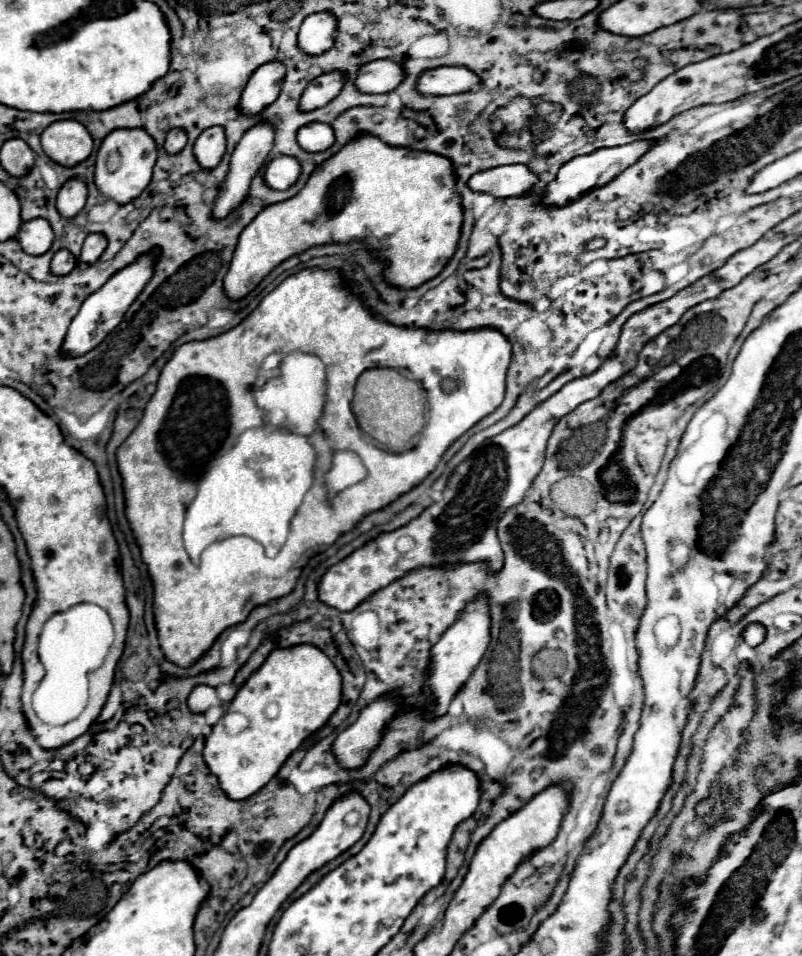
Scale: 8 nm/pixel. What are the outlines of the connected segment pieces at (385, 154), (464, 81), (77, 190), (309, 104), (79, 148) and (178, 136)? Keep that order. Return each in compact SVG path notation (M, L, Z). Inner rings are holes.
M360 132L356 138L352 138L350 142L346 142L342 146L342 150L338 154L334 154L332 158L324 160L322 164L318 164L314 168L314 172L310 174L306 186L296 194L292 196L290 200L284 200L284 202L278 202L278 204L270 204L266 206L240 234L240 240L238 240L238 246L236 246L236 252L234 252L234 258L230 262L230 270L226 274L226 280L224 280L224 290L226 294L232 298L232 300L240 300L244 298L248 292L252 292L262 280L264 276L268 276L280 262L284 262L286 258L302 252L304 248L308 246L318 246L318 244L334 244L334 242L350 242L350 240L364 240L366 244L370 244L372 248L380 248L382 250L382 256L390 258L390 268L386 270L386 278L388 282L392 282L394 286L400 286L400 288L416 288L420 284L424 284L426 280L438 276L442 272L442 268L448 264L448 260L454 256L456 248L458 248L458 240L460 240L460 234L462 234L462 222L464 222L464 208L462 208L462 198L456 190L456 172L454 172L454 164L450 158L446 156L440 156L440 154L434 154L434 152L416 152L416 150L410 150L410 148L400 148L400 146L390 146L386 144L384 140L380 140L378 136L372 136L368 132Z
M442 66L426 70L418 80L420 94L444 96L444 94L462 94L482 84L482 78L464 68L464 66Z
M70 178L58 192L58 202L56 202L58 212L62 212L62 216L66 218L76 216L84 208L86 196L88 196L86 182L80 178Z
M332 70L332 72L326 72L326 74L314 78L308 84L306 92L302 94L300 108L302 110L314 110L314 108L328 104L332 98L336 98L340 94L344 82L346 82L346 78L338 70Z
M58 120L42 132L42 148L54 162L76 166L90 156L94 142L82 122Z
M172 128L172 130L166 134L166 144L164 144L164 148L166 148L166 152L176 154L176 152L180 152L180 150L186 146L186 140L188 140L186 130L182 130L182 128Z

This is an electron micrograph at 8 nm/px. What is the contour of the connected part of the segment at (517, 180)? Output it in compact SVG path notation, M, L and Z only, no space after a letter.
M510 164L478 172L468 180L468 186L476 192L492 194L496 198L518 198L532 192L538 184L538 176L524 164Z

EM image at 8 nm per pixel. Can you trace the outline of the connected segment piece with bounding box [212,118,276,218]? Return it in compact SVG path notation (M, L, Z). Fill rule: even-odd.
M262 120L258 124L254 124L246 134L244 138L238 142L234 154L232 154L232 160L230 160L230 172L226 174L226 180L220 188L220 194L216 198L216 204L214 204L214 218L224 218L228 216L244 198L246 198L246 192L248 192L248 186L250 186L250 180L252 176L260 170L260 166L264 164L266 156L270 154L272 146L274 146L274 134L276 134L276 126L272 120Z

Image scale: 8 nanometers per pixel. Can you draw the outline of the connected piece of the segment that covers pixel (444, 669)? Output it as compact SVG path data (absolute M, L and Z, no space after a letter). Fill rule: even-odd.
M478 598L476 602L466 606L466 610L460 614L458 622L454 626L450 626L442 634L438 644L432 648L432 658L430 658L430 666L428 666L428 684L432 690L432 700L436 704L436 710L432 710L428 714L428 718L446 714L450 700L462 688L462 684L468 680L468 676L478 666L478 662L482 660L482 654L484 654L488 642L490 642L488 602L484 598Z

